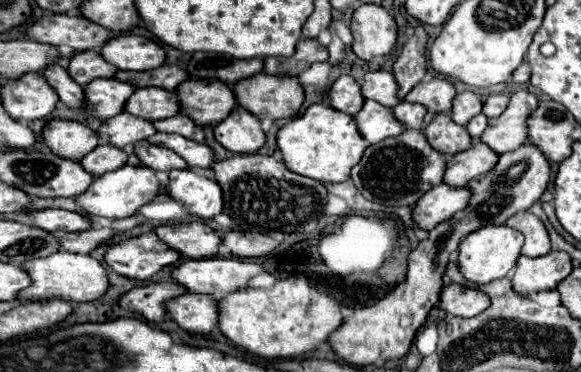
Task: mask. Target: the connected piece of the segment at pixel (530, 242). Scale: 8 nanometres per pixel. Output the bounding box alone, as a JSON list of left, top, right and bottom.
[505,212,551,258]

